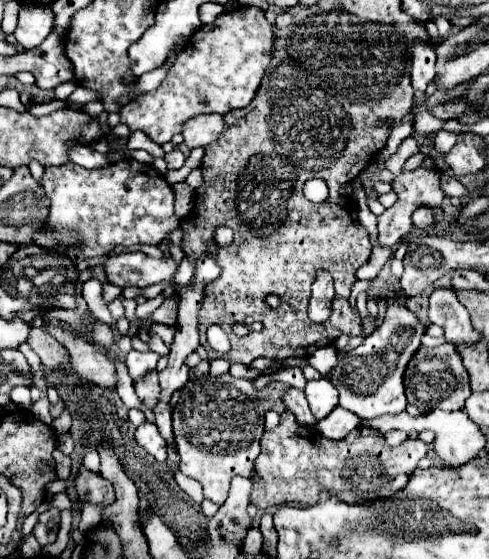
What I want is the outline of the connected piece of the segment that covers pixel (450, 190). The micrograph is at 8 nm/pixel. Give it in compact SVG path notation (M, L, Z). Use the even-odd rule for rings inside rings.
M445 174L441 176L441 188L445 195L450 197L461 197L468 194L460 181Z

